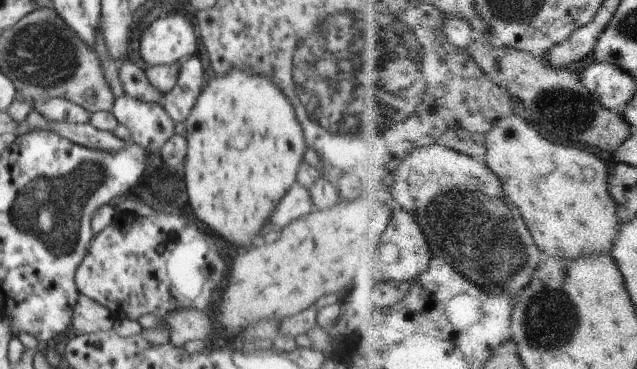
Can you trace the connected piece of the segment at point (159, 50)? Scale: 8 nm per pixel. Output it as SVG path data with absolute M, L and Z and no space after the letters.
M184 16L158 17L148 24L140 38L140 54L150 67L171 65L196 55L198 39L193 24Z

